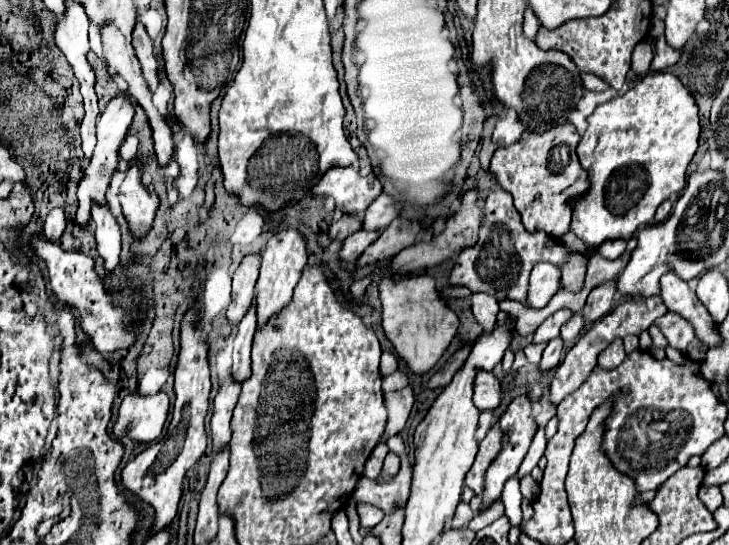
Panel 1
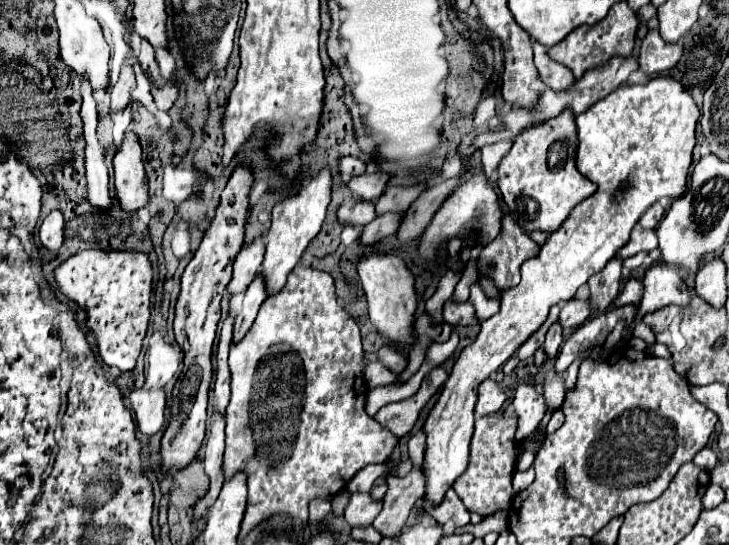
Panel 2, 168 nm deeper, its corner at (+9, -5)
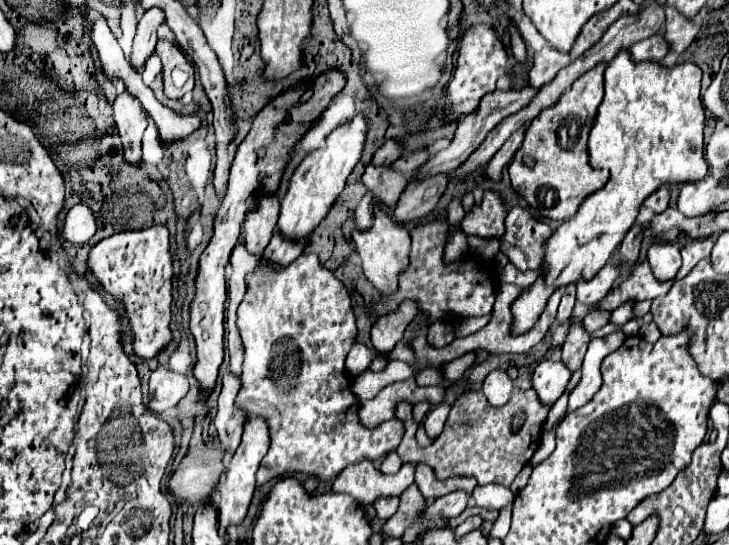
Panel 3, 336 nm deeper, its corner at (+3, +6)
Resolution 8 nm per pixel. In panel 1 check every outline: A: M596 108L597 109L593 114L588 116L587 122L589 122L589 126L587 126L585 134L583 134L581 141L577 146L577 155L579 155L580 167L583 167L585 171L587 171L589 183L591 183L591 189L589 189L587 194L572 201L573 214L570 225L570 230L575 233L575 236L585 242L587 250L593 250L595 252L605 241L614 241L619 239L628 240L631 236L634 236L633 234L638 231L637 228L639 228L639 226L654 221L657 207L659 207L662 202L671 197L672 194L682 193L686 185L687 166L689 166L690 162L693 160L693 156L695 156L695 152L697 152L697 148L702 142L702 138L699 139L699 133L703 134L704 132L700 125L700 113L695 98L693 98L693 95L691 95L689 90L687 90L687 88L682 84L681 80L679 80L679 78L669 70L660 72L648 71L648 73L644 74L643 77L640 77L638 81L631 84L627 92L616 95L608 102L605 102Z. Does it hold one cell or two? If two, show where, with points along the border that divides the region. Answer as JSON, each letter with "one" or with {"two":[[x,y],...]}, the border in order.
{"A":"one"}

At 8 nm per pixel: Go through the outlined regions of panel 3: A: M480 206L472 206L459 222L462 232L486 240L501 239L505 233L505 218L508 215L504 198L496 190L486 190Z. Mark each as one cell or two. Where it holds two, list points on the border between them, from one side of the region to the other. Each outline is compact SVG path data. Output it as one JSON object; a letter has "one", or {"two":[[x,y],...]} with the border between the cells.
{"A":"one"}

